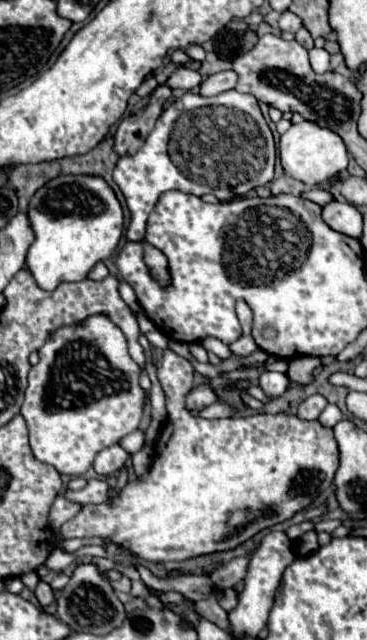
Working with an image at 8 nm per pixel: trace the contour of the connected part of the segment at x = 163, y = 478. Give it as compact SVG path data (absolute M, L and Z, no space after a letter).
M166 349L162 365L158 367L158 379L162 383L162 389L166 393L166 407L168 407L168 421L162 429L162 437L156 443L156 457L148 469L148 475L144 479L138 479L132 485L126 485L122 491L118 491L118 497L108 505L108 503L100 503L100 505L84 505L82 511L66 521L62 525L62 537L70 539L70 537L104 537L108 541L114 543L122 543L124 549L128 549L130 553L138 555L140 559L146 561L184 561L190 557L198 557L198 555L206 555L206 553L216 553L216 551L226 551L226 549L234 549L240 543L248 541L252 535L256 535L258 531L278 525L286 519L290 519L294 513L308 509L334 481L334 473L340 465L340 451L338 451L338 443L334 439L334 429L332 427L324 427L318 421L300 421L296 415L266 415L266 413L256 413L250 417L228 417L228 419L200 419L200 417L192 417L186 411L186 394L194 387L194 369L192 365L178 357L176 353L172 353L170 349Z

